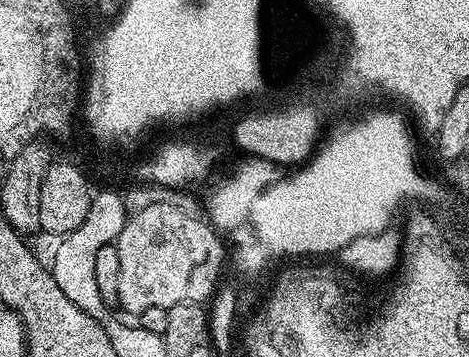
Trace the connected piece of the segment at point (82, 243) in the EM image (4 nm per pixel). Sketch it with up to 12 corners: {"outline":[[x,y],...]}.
{"outline":[[116,192],[93,195],[78,230],[59,237],[50,271],[70,302],[106,308],[96,255],[130,215]]}

